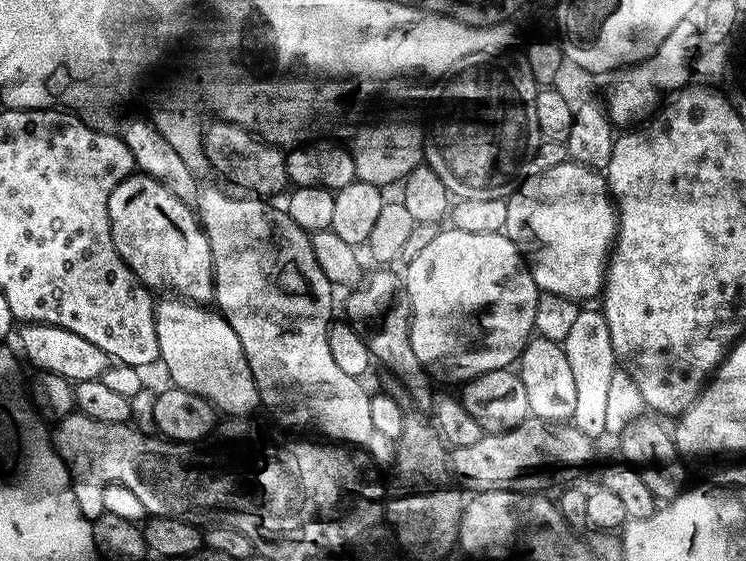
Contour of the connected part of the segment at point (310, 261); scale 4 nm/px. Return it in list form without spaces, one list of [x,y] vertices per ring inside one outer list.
[[[201,187],[200,199],[196,201],[194,208],[198,213],[200,226],[203,228],[206,238],[210,242],[210,254],[212,255],[212,269],[214,270],[214,286],[216,294],[214,297],[215,307],[218,309],[225,322],[238,334],[242,342],[242,350],[246,354],[246,362],[250,362],[250,370],[254,374],[256,388],[260,391],[260,404],[268,407],[278,419],[284,424],[289,424],[292,428],[317,428],[321,432],[321,437],[332,442],[339,442],[344,446],[364,446],[367,445],[374,421],[370,418],[370,402],[372,396],[363,388],[361,381],[357,377],[345,374],[343,370],[334,363],[334,358],[330,355],[330,342],[328,341],[328,325],[333,323],[332,316],[332,292],[334,286],[322,274],[322,266],[318,266],[318,258],[314,258],[312,241],[309,233],[303,232],[298,226],[298,222],[290,219],[287,211],[283,207],[275,208],[275,203],[264,198],[253,198],[248,194],[236,194],[240,196],[227,196],[220,188]]]

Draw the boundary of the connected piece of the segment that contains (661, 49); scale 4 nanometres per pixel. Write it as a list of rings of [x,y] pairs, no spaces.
[[[689,18],[678,22],[678,26],[670,30],[666,42],[662,42],[662,46],[658,46],[658,50],[654,50],[650,58],[646,58],[640,64],[629,64],[628,67],[621,68],[615,73],[609,79],[612,81],[608,84],[608,100],[606,99],[608,118],[613,125],[620,130],[643,125],[661,107],[665,99],[663,96],[667,92],[675,94],[689,83],[701,47],[699,23]]]

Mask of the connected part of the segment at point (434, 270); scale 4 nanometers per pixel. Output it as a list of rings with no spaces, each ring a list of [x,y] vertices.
[[[449,227],[447,230],[441,230],[434,238],[434,242],[430,242],[430,246],[422,249],[422,254],[418,254],[418,258],[407,261],[406,267],[408,267],[408,273],[404,272],[402,277],[405,290],[409,294],[410,310],[412,311],[412,316],[409,318],[410,343],[414,348],[415,357],[433,377],[441,376],[444,380],[467,382],[482,374],[490,374],[490,370],[512,368],[517,363],[520,351],[528,345],[534,335],[535,307],[538,306],[541,291],[537,288],[523,256],[514,246],[514,242],[510,242],[507,234],[504,232],[470,234],[466,230]]]

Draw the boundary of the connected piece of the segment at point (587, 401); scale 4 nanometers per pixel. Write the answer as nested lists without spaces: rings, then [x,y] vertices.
[[[579,309],[569,333],[563,340],[563,345],[577,393],[571,423],[582,434],[598,440],[600,436],[603,437],[606,434],[607,393],[610,378],[617,365],[613,354],[613,343],[610,342],[610,330],[607,329],[603,311]]]

